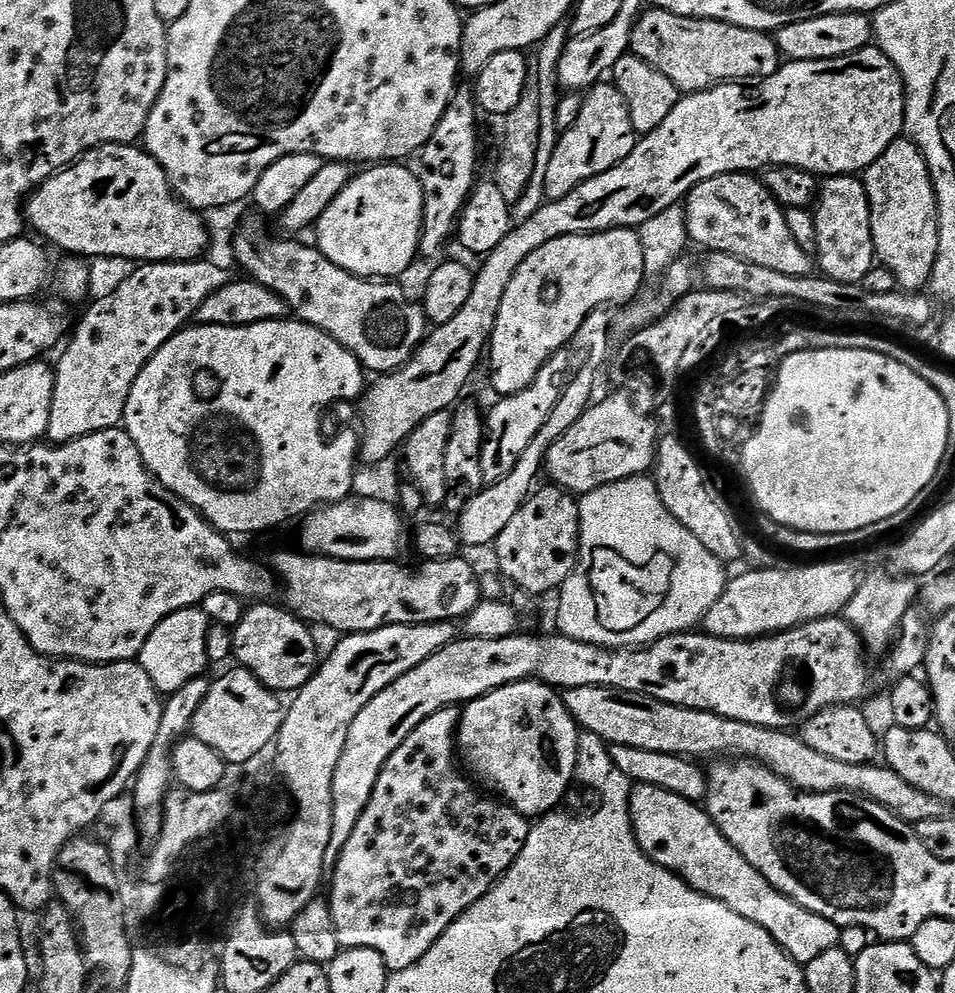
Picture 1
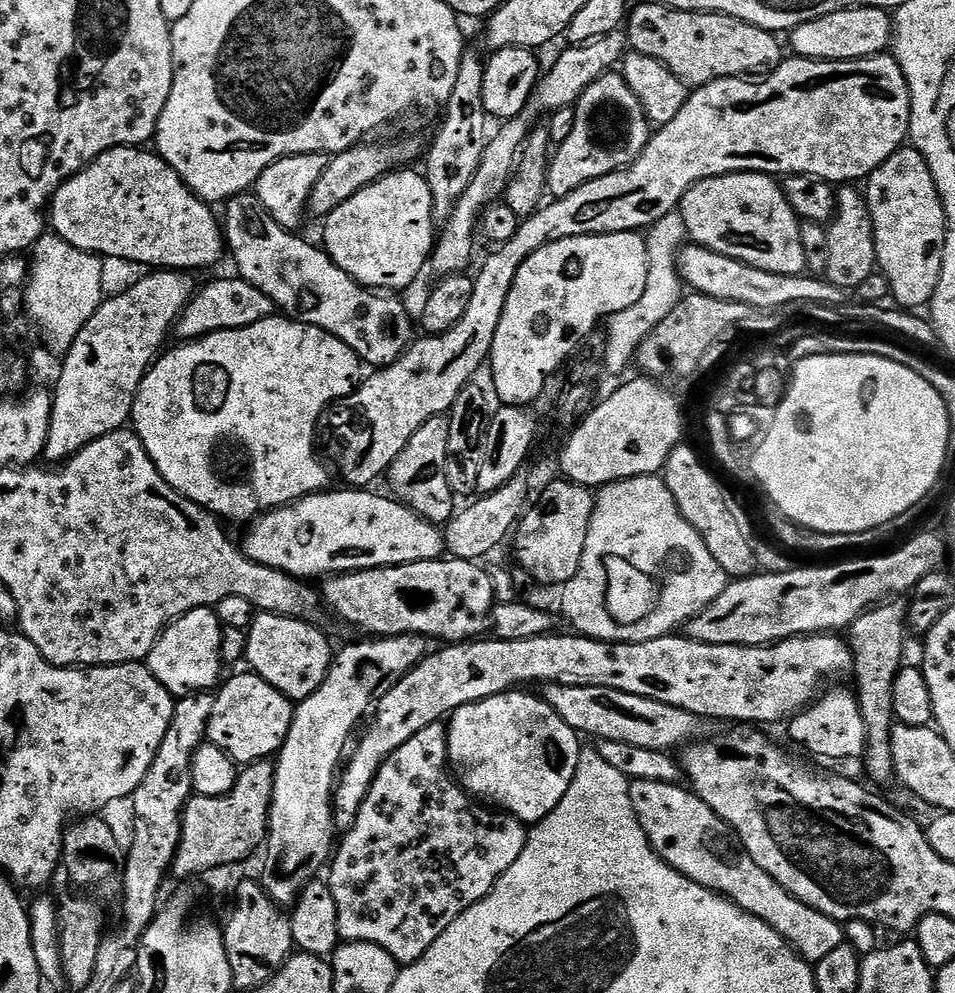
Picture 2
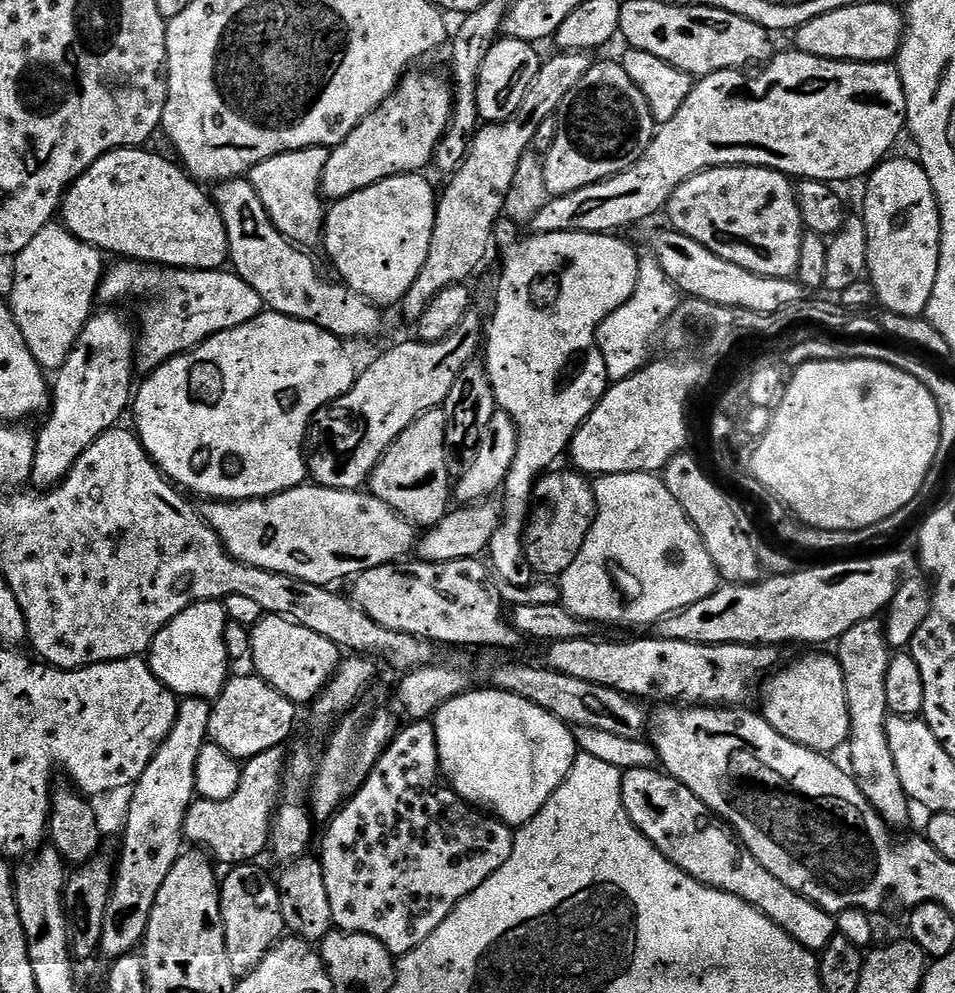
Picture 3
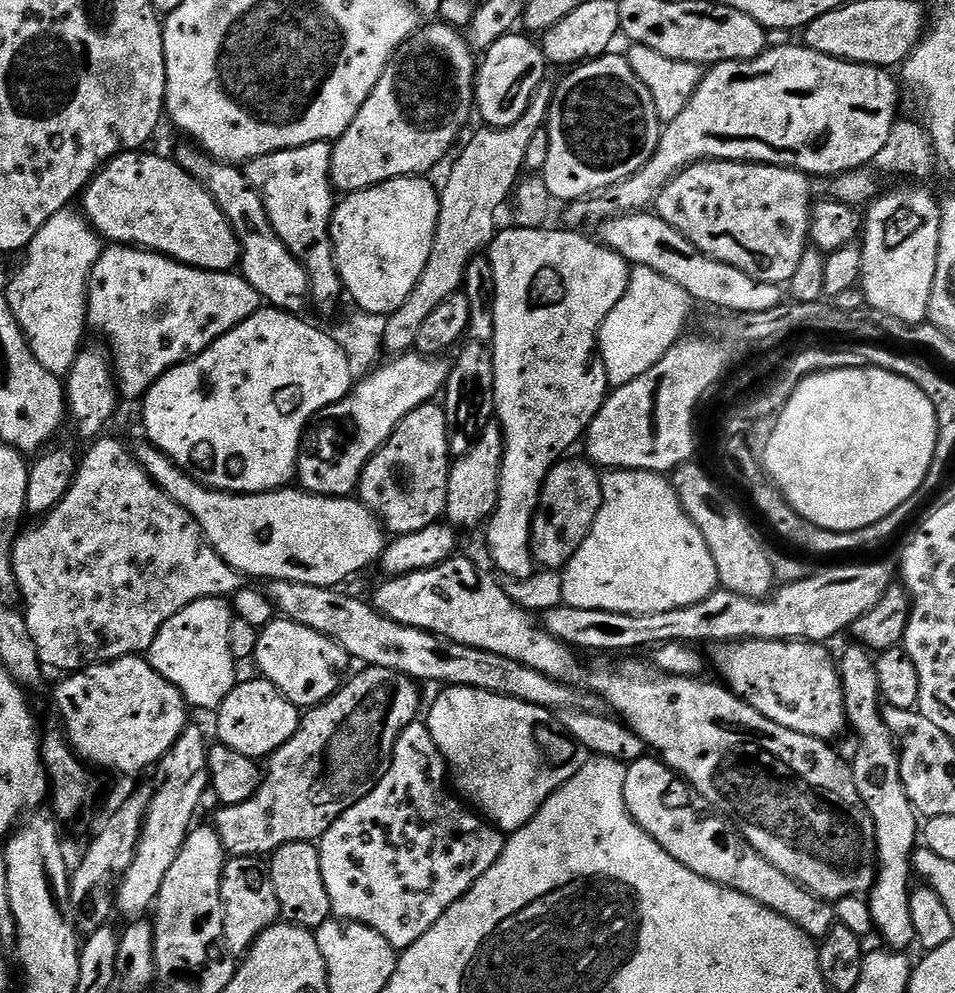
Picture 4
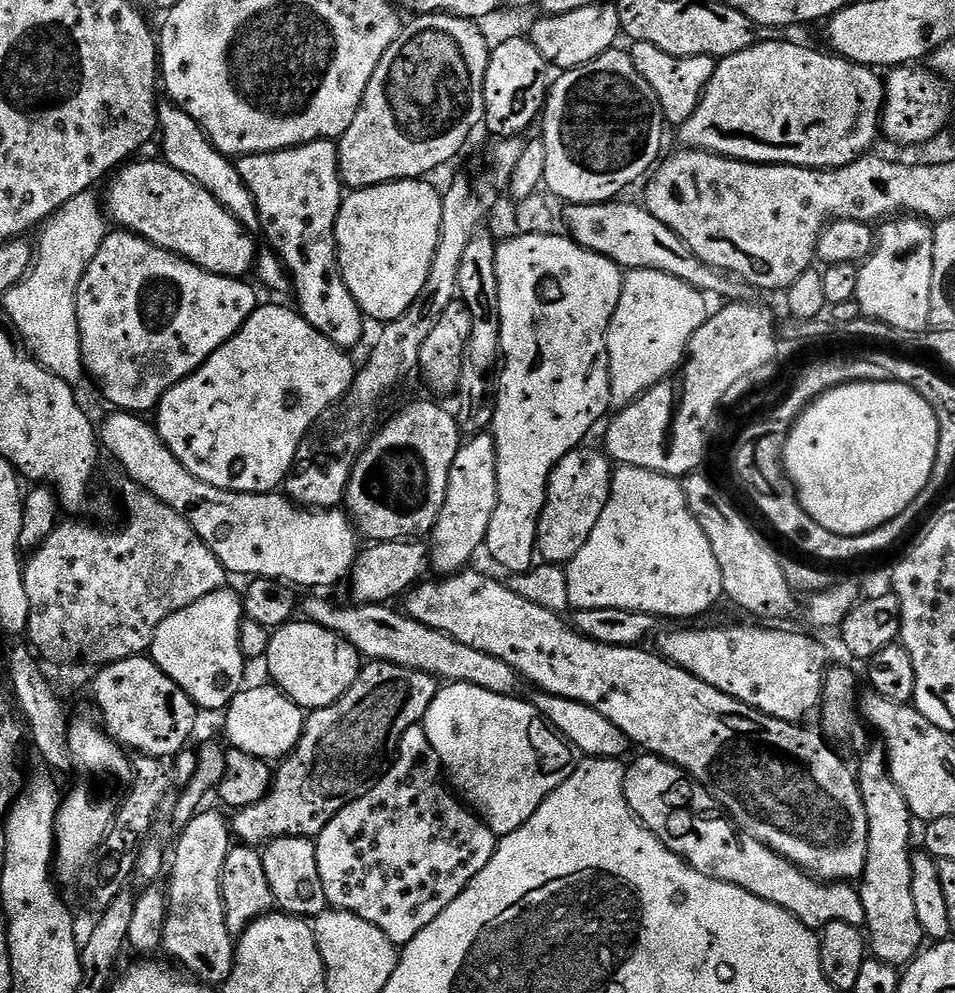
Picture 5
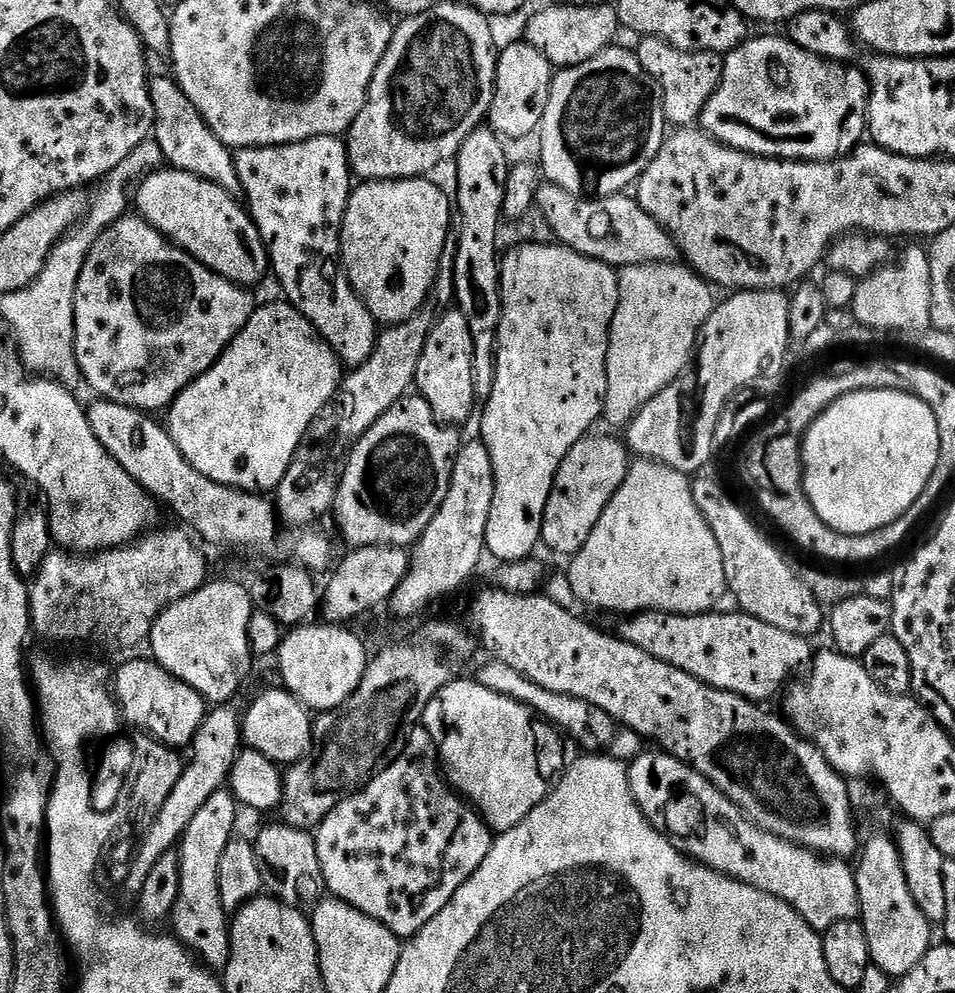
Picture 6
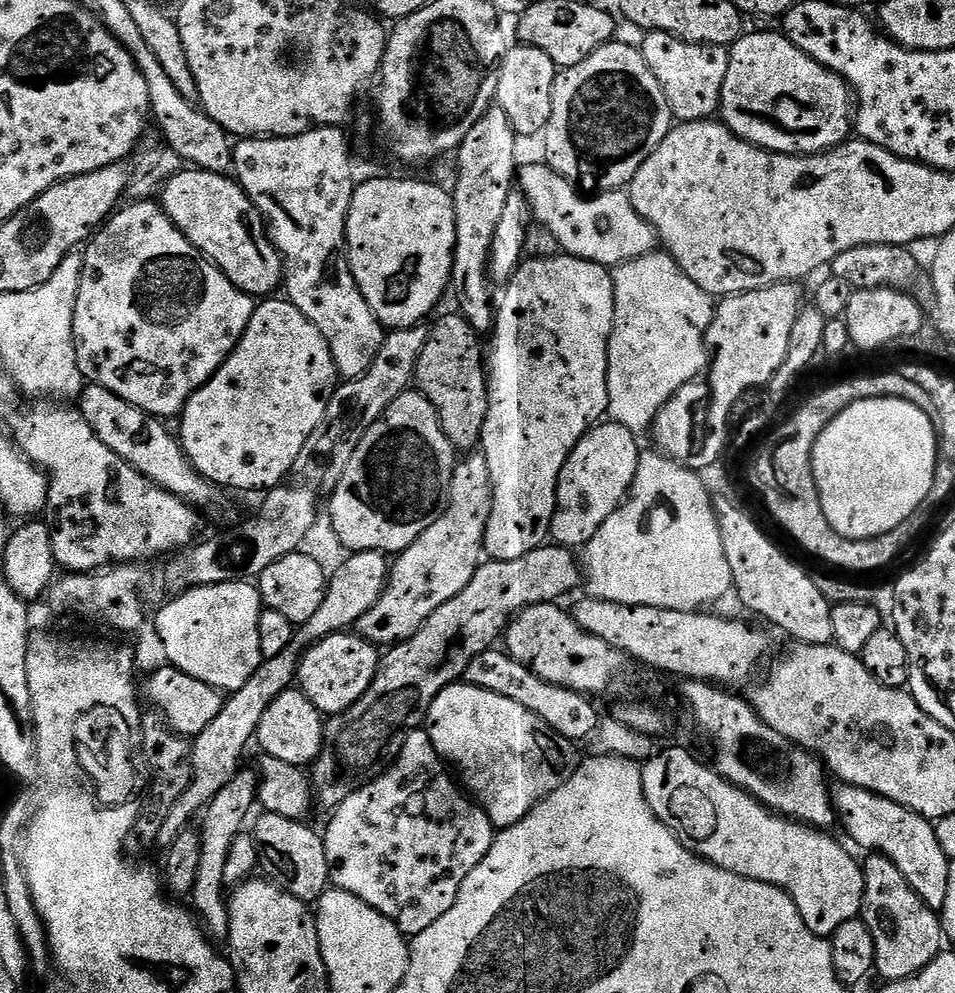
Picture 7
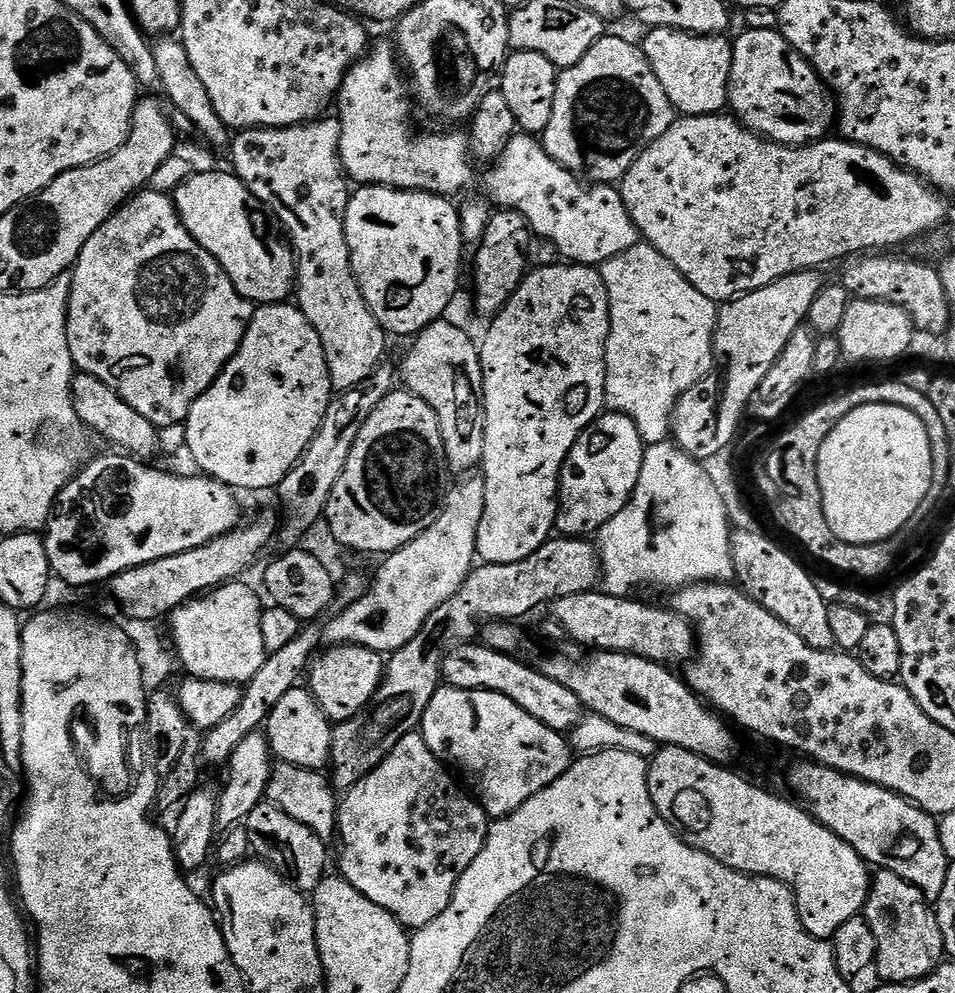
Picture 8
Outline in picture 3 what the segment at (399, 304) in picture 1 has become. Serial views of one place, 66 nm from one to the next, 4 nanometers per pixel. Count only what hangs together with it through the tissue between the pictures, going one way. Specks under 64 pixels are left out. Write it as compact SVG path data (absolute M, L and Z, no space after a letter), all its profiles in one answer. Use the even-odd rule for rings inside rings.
M247 178L238 180L225 180L215 185L216 189L211 189L212 201L216 203L218 214L222 214L222 222L226 226L226 238L228 239L228 258L231 271L250 286L250 290L258 293L258 298L262 298L265 309L286 314L290 318L308 320L311 324L317 324L322 330L330 334L339 336L345 342L356 340L359 336L372 336L380 328L381 309L373 304L371 300L364 299L363 296L349 288L343 282L331 284L328 280L323 280L316 273L316 264L311 260L309 253L305 249L298 248L291 244L280 231L270 222L270 214L266 214L266 206L262 206L262 198L254 190L252 183Z

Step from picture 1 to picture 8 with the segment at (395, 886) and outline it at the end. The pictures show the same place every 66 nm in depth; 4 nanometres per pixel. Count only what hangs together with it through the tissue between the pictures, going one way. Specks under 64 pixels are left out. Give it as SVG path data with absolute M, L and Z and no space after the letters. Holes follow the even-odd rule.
M414 731L403 736L398 742L398 746L394 746L394 750L390 750L390 754L386 754L384 761L373 772L366 774L366 778L362 778L354 787L347 789L338 804L338 840L344 843L340 848L339 875L343 876L346 882L350 882L350 886L354 886L354 890L366 894L366 898L370 898L370 902L382 906L382 910L386 910L408 930L430 926L430 922L434 922L434 918L438 918L438 914L442 914L446 910L446 906L450 906L452 895L462 874L468 869L470 862L474 862L474 858L478 858L488 837L490 818L485 814L484 808L469 793L467 796L456 785L455 778L447 771L451 772L444 761L432 753L430 746L426 746L423 735L419 731Z

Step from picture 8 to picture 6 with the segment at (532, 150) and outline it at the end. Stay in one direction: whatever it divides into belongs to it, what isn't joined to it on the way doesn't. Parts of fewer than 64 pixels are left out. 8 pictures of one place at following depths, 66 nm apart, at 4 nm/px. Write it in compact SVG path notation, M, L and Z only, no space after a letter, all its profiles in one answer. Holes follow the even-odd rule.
M541 183L536 190L535 207L544 215L546 222L550 222L550 230L554 230L557 241L565 248L573 248L578 254L588 256L591 260L601 260L604 264L611 264L617 269L629 268L635 264L675 264L681 259L680 247L663 226L646 210L642 210L640 203L631 195L606 196L603 198L581 198L572 196L557 184Z

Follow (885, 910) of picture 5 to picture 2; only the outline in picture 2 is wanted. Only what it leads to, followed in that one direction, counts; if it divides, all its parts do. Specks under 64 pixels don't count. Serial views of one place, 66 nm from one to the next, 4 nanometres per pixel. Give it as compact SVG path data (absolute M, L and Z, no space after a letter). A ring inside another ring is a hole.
M881 602L864 611L847 629L846 639L852 650L850 676L856 679L854 695L865 723L866 746L862 755L868 776L884 784L893 779L898 762L892 757L892 690L894 678L902 667L904 656L904 628L906 629L906 608L903 603Z

